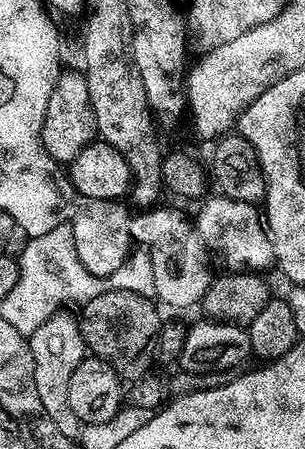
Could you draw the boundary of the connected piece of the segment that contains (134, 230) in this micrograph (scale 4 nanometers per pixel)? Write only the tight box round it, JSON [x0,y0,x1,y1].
[124,208,214,308]

